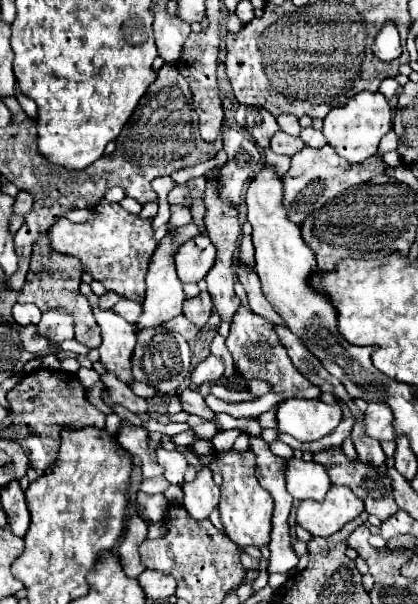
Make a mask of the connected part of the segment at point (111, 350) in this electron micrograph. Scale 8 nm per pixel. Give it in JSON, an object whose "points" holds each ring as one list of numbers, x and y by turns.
{"points":[[82,282,80,291,93,305,97,323,101,327,101,337,103,337,103,343,99,347,101,365,105,365,105,369,115,373,121,381,131,385,135,381,133,373,131,373,131,357,133,357,135,341,137,341,135,339,135,327,113,311,101,311,97,307,99,297,95,297,91,293,89,284]]}

